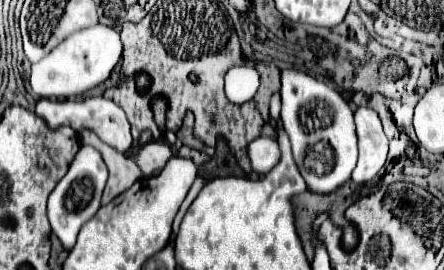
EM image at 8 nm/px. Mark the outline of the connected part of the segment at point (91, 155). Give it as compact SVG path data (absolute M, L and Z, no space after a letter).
M79 151L67 171L67 175L59 181L59 185L49 195L47 217L51 223L51 231L59 237L65 249L73 249L79 229L97 213L101 205L101 195L107 183L107 167L101 159L99 151Z

